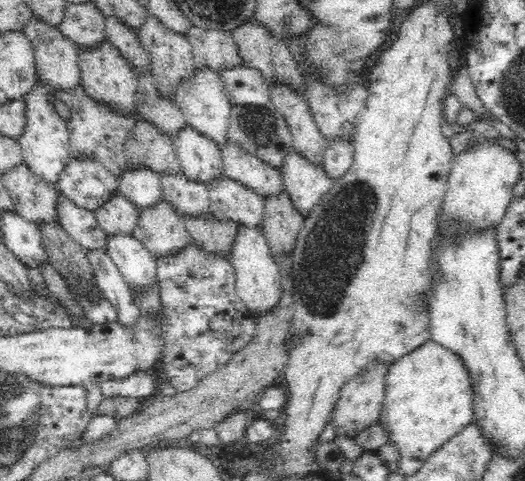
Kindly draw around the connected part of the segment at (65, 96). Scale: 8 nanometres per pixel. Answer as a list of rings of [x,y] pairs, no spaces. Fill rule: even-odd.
[[[77,84],[71,90],[56,90],[55,96],[71,109],[70,119],[66,120],[71,157],[75,160],[97,160],[118,178],[123,170],[128,168],[125,146],[128,134],[141,118],[137,110],[119,113],[107,105],[101,105],[94,101],[81,84]]]

